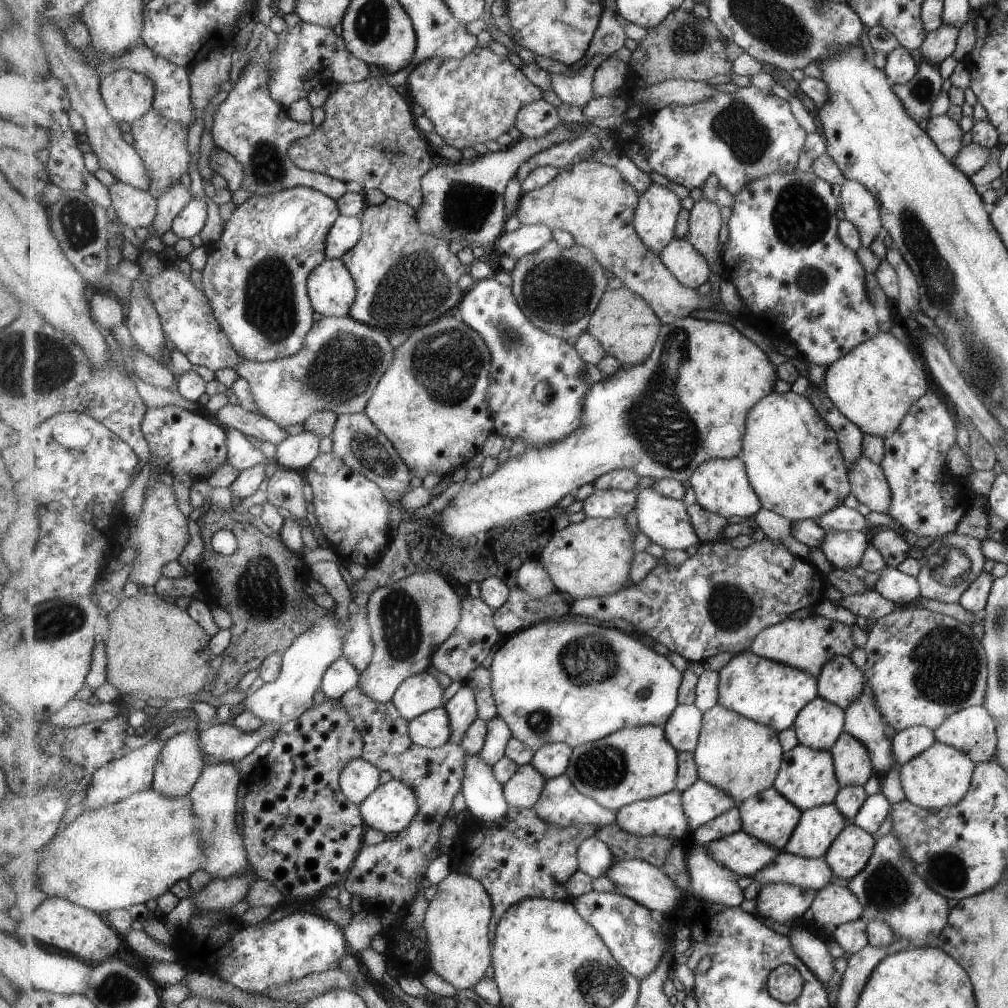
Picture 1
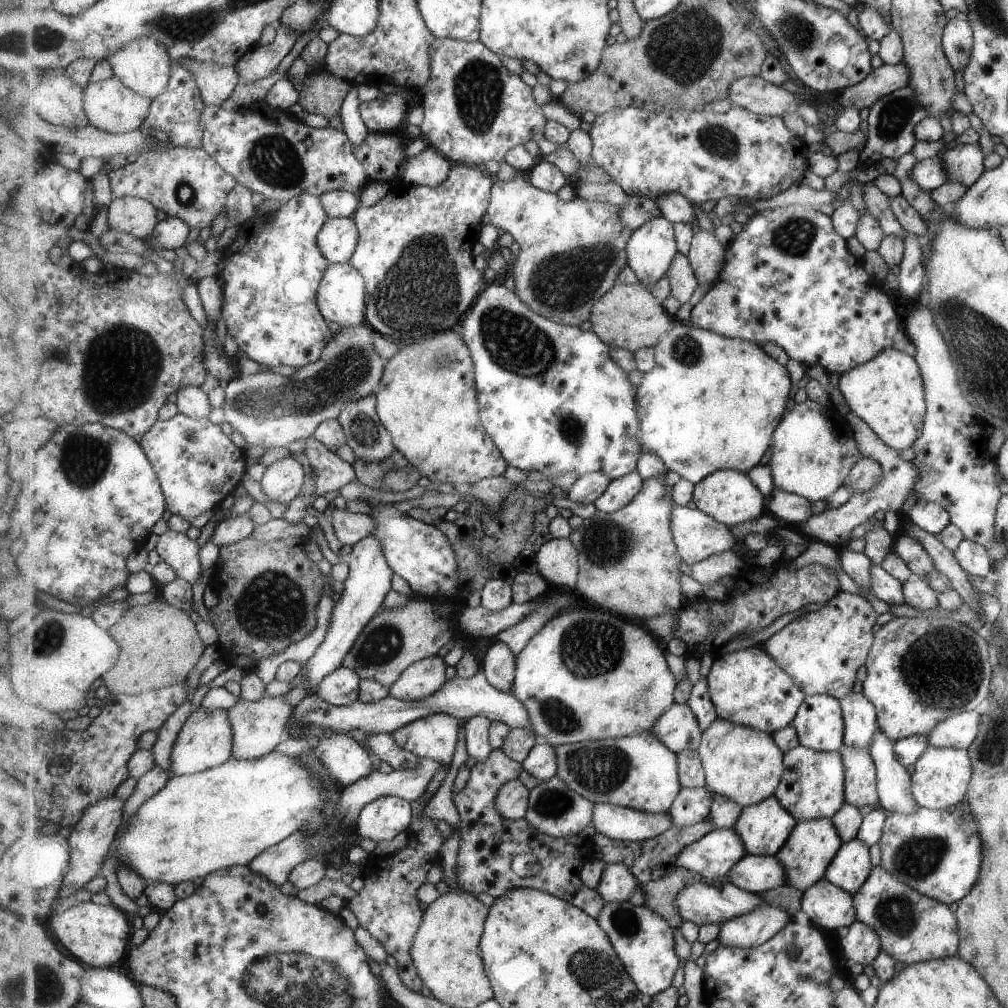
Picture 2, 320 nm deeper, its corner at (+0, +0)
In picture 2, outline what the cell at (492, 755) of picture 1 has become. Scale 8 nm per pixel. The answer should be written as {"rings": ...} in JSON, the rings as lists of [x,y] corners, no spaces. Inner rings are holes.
{"rings":[[[497,641],[483,656],[488,681],[499,690],[513,692],[516,677],[516,656],[505,642]]]}

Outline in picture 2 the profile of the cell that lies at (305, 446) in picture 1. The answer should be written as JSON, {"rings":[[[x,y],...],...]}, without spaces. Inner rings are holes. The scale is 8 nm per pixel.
{"rings":[[[295,456],[287,457],[272,464],[260,484],[269,501],[289,504],[299,496],[305,476],[305,468]]]}

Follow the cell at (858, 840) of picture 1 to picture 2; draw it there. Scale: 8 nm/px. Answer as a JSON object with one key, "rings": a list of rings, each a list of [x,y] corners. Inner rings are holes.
{"rings":[[[853,837],[841,843],[832,862],[829,863],[826,879],[853,896],[863,886],[869,874],[871,874],[871,864],[869,864],[867,845],[857,837]]]}

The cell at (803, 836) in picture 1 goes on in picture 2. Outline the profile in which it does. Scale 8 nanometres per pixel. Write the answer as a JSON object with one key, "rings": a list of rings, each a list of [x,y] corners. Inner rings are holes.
{"rings":[[[829,817],[800,821],[785,846],[776,854],[787,872],[787,885],[805,892],[816,882],[826,878],[826,872],[842,840]]]}

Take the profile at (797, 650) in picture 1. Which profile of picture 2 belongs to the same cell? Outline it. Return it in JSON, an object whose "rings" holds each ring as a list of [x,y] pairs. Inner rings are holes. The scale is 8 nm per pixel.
{"rings":[[[841,591],[832,596],[820,609],[807,615],[798,615],[761,646],[796,680],[807,696],[829,695],[840,701],[851,693],[855,674],[866,663],[869,647],[872,646],[871,640],[874,639],[871,630],[873,624],[875,610],[871,608],[867,599],[858,594]]]}

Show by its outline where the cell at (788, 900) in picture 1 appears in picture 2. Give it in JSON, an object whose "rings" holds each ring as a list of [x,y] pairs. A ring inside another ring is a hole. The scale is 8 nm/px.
{"rings":[[[766,904],[723,924],[717,938],[724,945],[748,949],[765,944],[787,927],[791,920],[779,906]]]}

